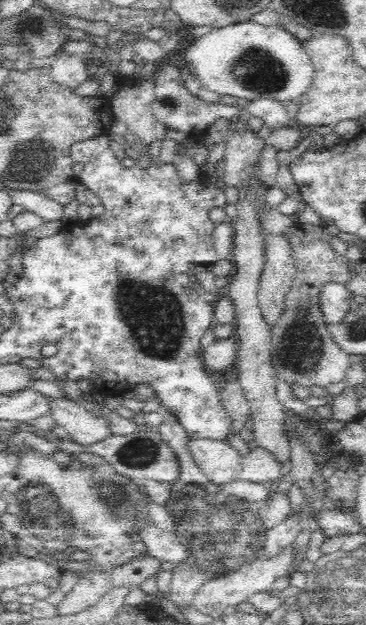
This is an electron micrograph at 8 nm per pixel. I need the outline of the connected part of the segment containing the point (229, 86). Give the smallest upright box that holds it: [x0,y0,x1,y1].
[185,20,315,104]

